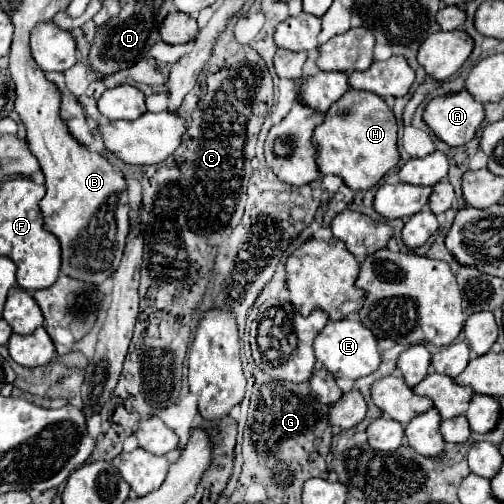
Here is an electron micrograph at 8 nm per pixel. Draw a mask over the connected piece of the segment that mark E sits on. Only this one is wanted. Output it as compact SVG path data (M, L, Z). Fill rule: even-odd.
M344 318L340 322L328 322L324 330L314 340L314 354L316 360L330 370L336 378L352 378L358 380L376 372L380 366L380 352L376 336L356 318Z

